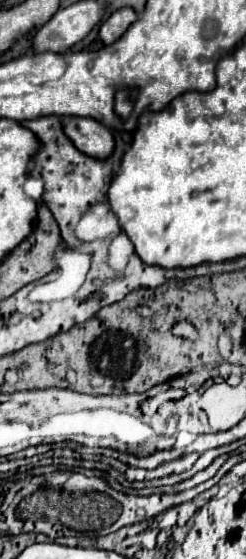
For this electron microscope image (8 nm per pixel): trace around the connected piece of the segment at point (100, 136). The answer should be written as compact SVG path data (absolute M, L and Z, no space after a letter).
M63 117L63 129L73 145L89 157L111 157L115 149L113 133L91 117Z

